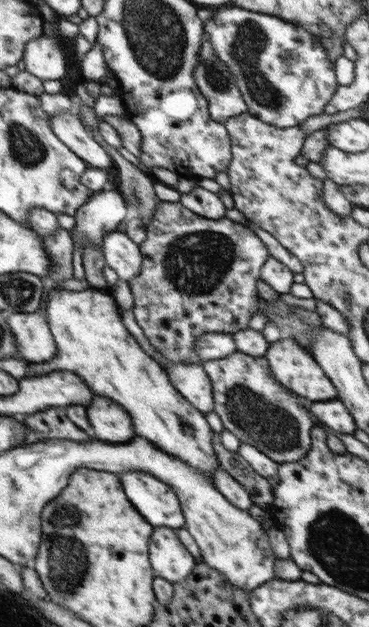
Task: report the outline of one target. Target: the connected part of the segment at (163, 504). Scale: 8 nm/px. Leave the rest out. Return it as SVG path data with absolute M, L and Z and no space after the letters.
M124 473L122 483L126 483L126 495L138 503L138 511L142 511L154 527L185 527L180 497L176 497L166 483L148 473Z

